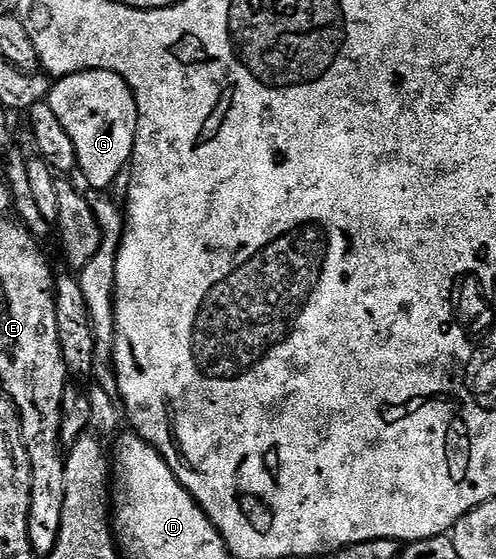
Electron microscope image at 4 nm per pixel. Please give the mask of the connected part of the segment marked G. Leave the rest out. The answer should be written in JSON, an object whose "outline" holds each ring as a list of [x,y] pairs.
{"outline":[[[82,71],[76,75],[64,75],[62,77],[56,78],[54,82],[50,84],[50,95],[47,96],[46,102],[52,107],[53,113],[57,115],[58,121],[64,126],[65,133],[72,138],[73,145],[76,146],[76,157],[78,159],[77,167],[81,172],[83,170],[83,175],[87,178],[88,188],[94,189],[96,191],[107,191],[110,188],[110,183],[118,177],[119,174],[124,174],[125,168],[130,164],[131,154],[133,153],[133,145],[135,144],[135,130],[137,129],[137,121],[139,120],[139,114],[135,108],[135,94],[131,92],[131,87],[124,79],[120,77],[117,73],[112,71]]]}

